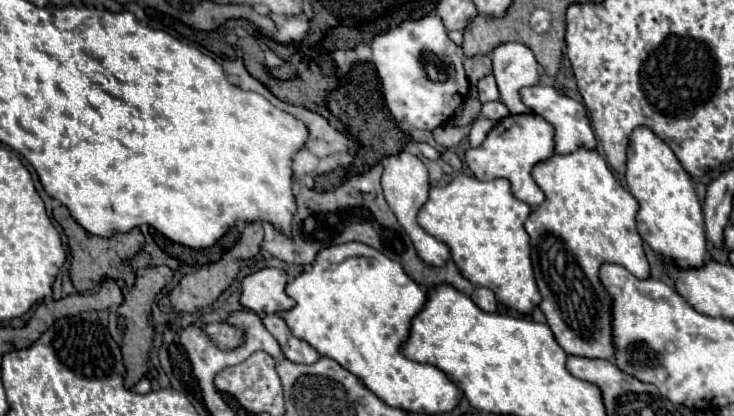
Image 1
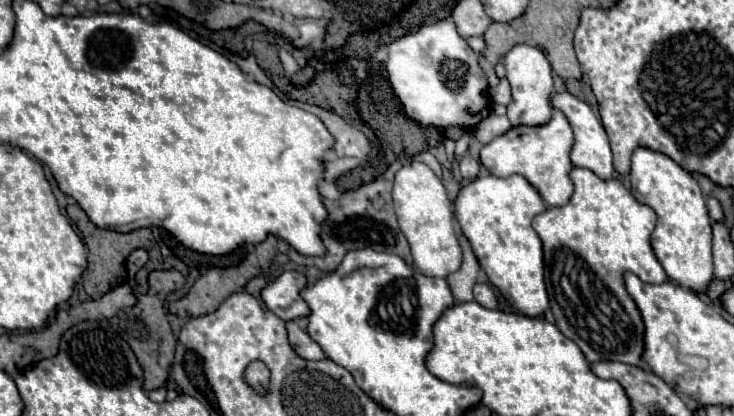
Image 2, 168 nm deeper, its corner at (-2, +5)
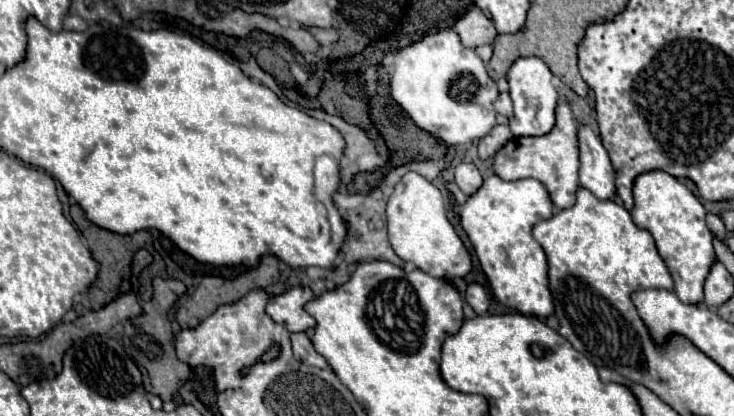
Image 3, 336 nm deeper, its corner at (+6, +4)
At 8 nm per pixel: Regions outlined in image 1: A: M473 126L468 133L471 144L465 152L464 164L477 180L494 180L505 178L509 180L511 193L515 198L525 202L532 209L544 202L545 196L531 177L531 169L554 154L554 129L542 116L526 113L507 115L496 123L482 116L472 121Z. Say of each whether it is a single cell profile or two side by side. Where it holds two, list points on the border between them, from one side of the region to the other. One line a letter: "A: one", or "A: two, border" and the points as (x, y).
A: two, border (496, 123), (488, 131), (482, 142), (471, 147)

